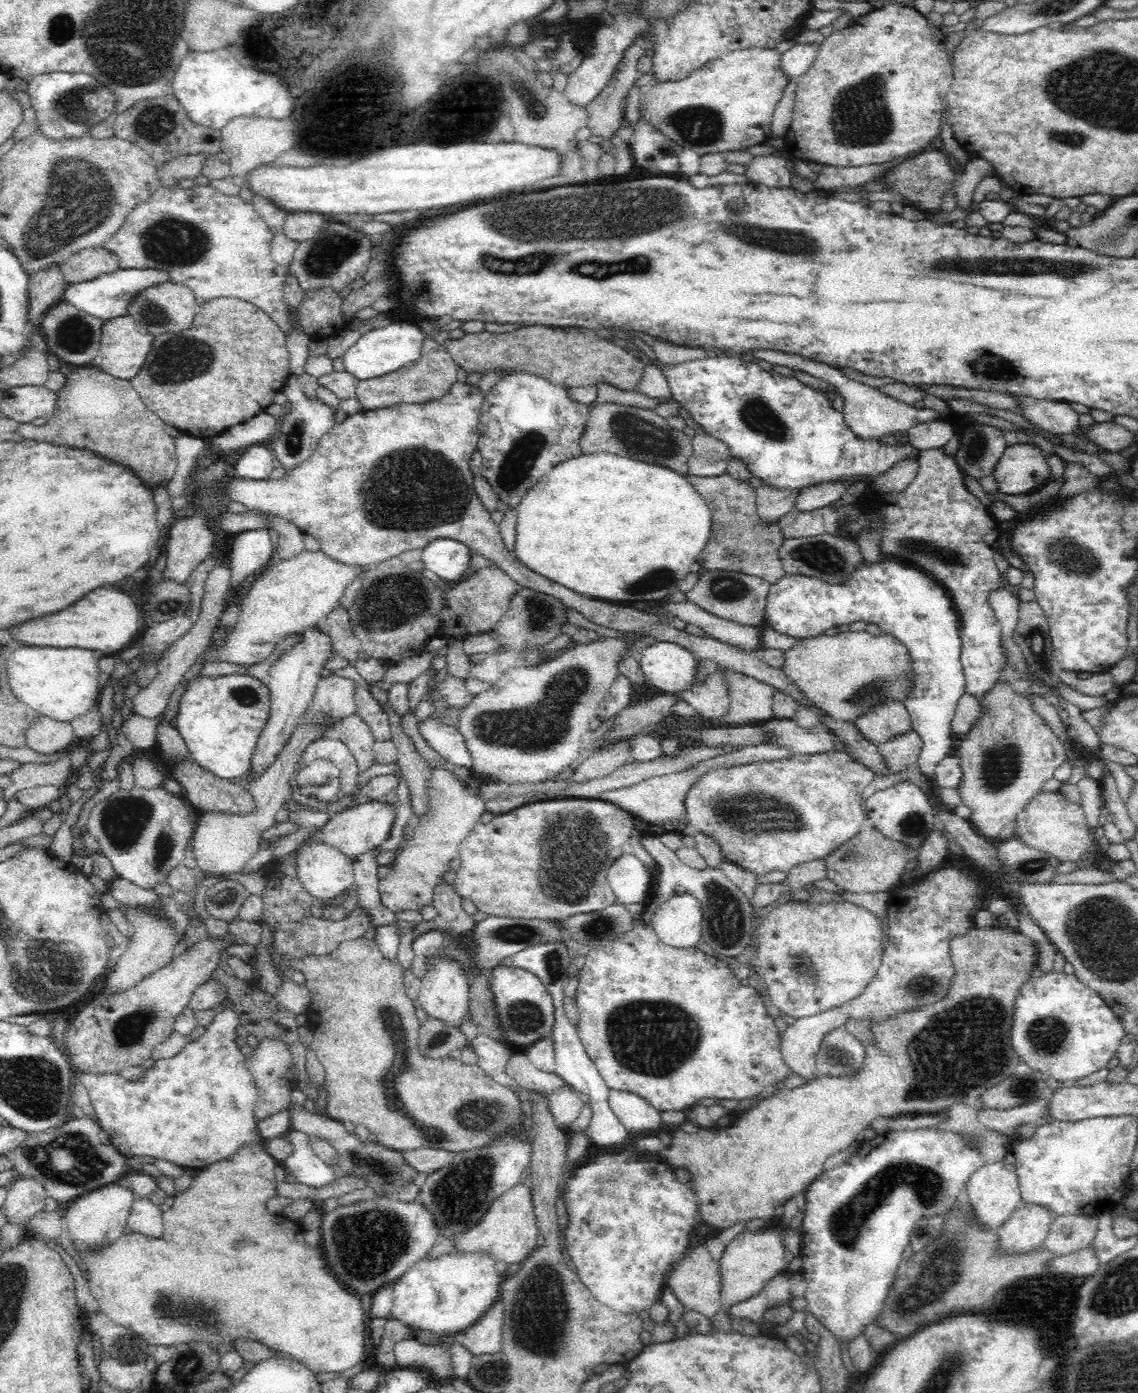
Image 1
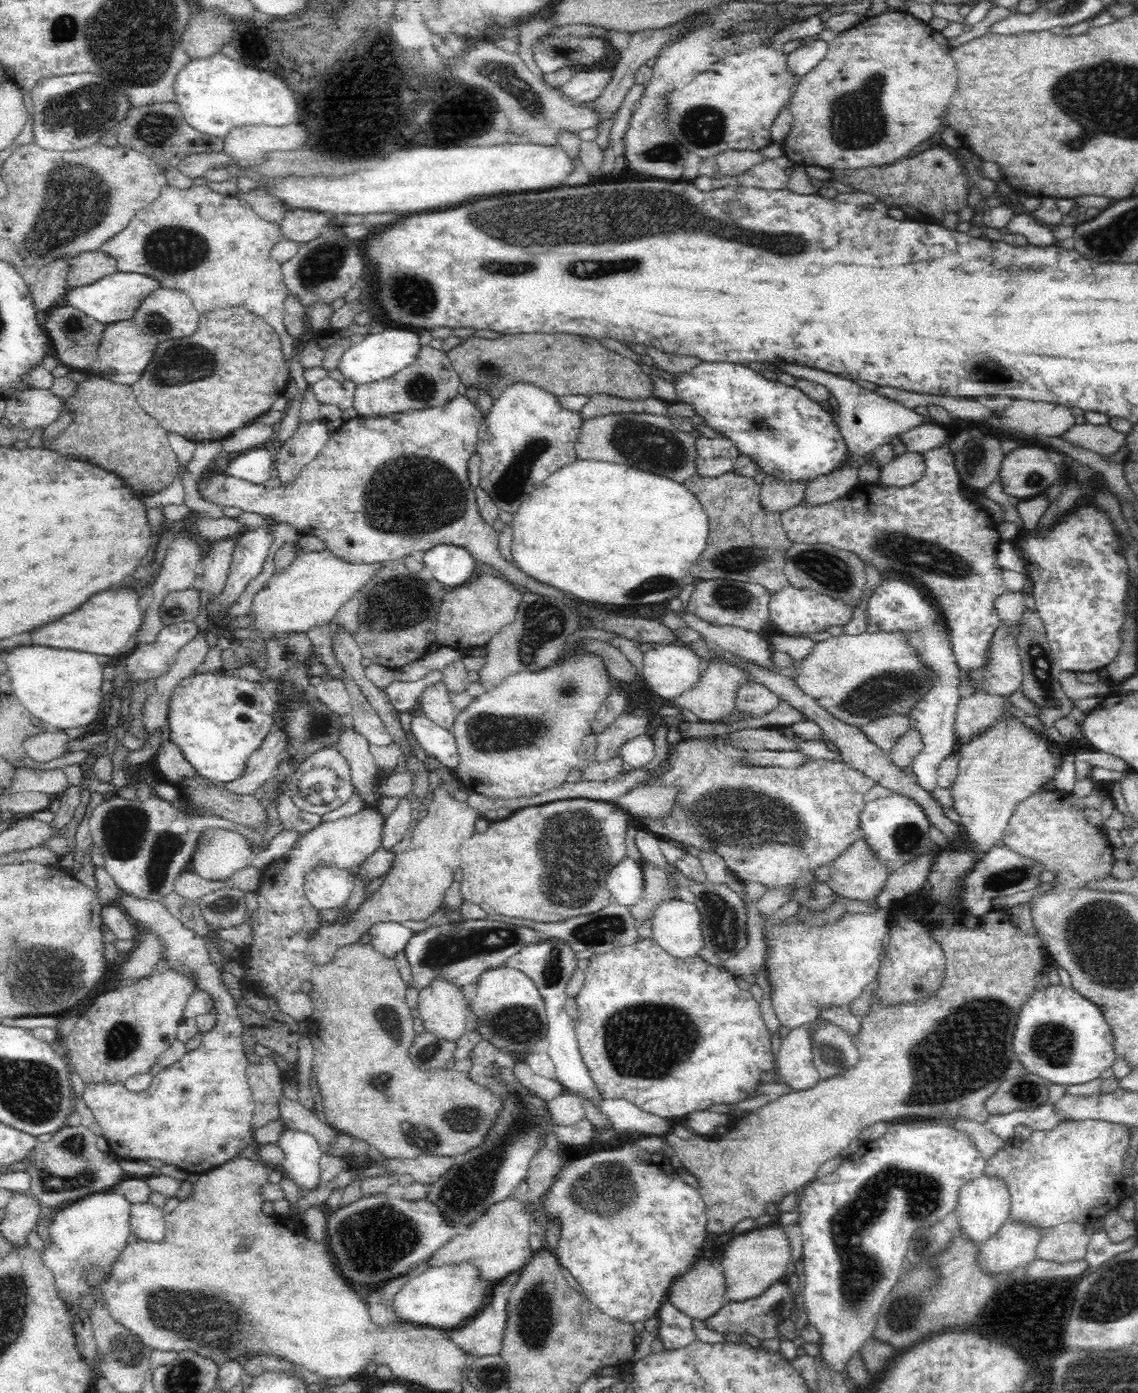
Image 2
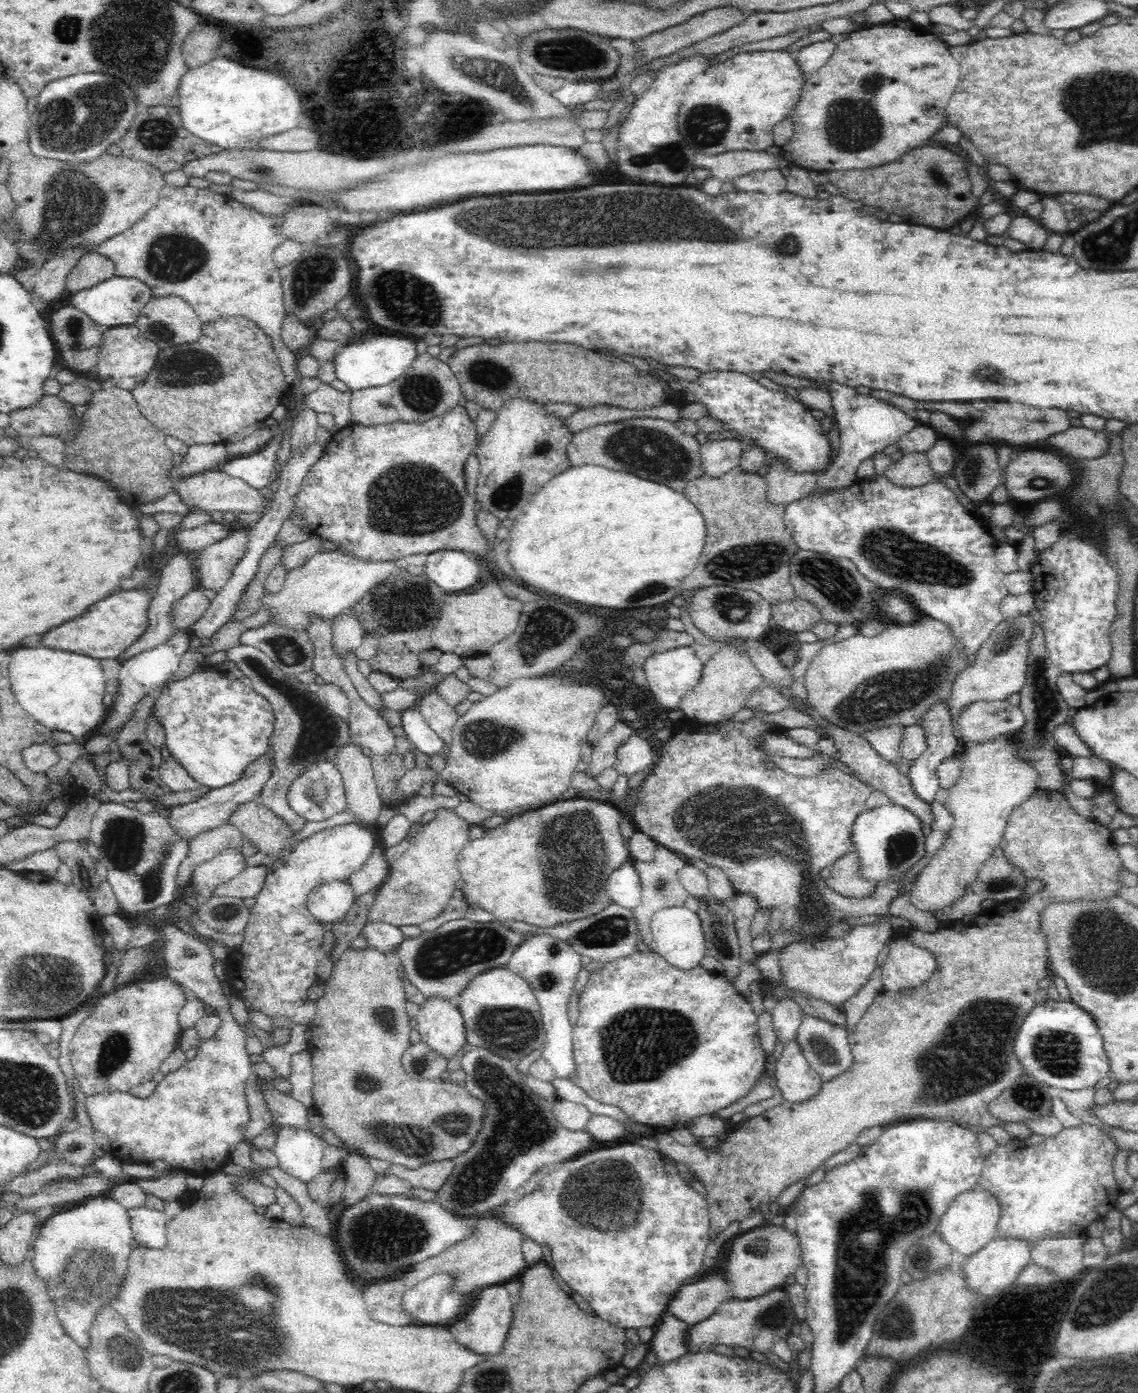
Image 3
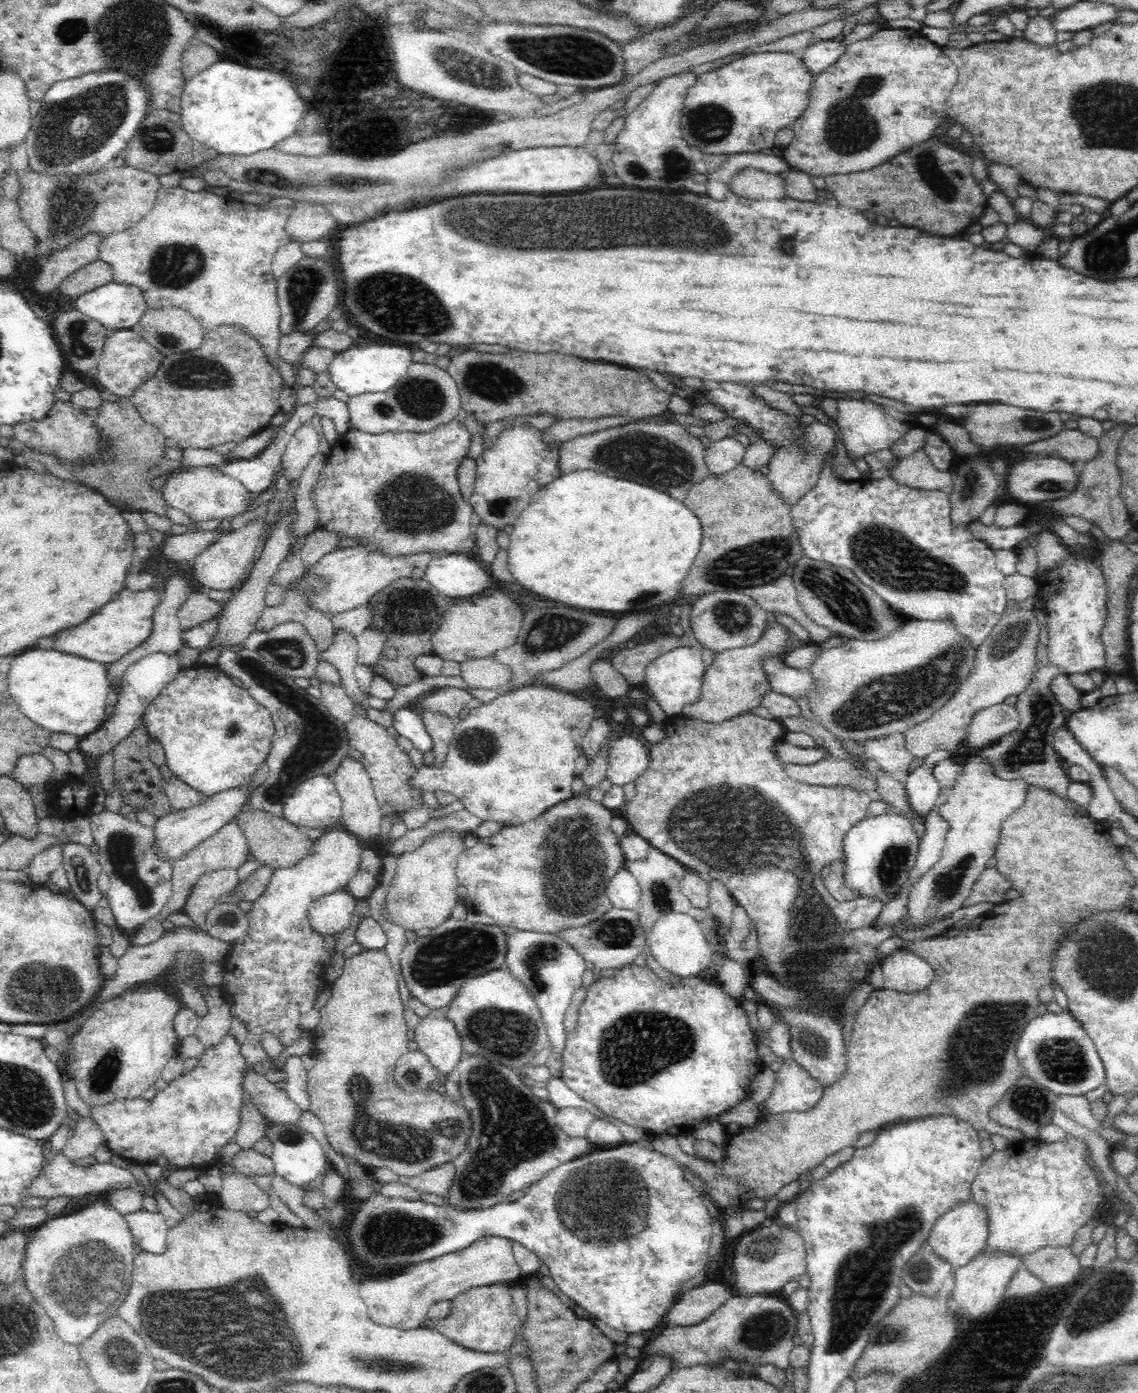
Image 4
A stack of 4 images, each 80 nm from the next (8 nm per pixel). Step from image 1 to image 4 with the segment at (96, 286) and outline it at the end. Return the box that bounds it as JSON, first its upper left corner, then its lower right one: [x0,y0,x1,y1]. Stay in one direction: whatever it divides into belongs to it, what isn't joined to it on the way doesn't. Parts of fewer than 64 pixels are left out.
[75,280,148,329]

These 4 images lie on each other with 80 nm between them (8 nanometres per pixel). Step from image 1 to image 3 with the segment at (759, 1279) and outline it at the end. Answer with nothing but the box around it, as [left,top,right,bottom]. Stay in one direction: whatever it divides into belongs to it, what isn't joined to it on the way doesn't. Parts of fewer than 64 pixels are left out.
[723,1224,802,1299]

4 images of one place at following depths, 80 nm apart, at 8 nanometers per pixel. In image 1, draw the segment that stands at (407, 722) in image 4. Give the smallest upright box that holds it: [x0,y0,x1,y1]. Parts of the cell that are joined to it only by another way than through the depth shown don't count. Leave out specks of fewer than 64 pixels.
[418,718,475,770]

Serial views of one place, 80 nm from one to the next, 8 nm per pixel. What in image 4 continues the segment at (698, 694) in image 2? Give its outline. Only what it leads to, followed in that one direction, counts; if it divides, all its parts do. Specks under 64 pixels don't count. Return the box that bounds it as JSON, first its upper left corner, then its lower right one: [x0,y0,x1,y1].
[681,624,789,723]

